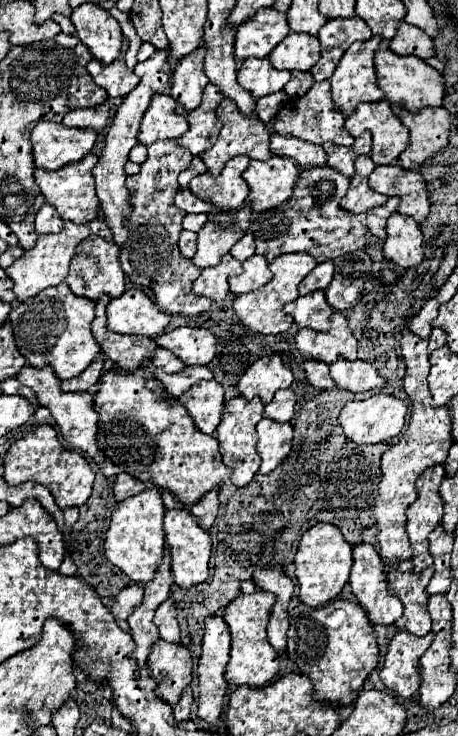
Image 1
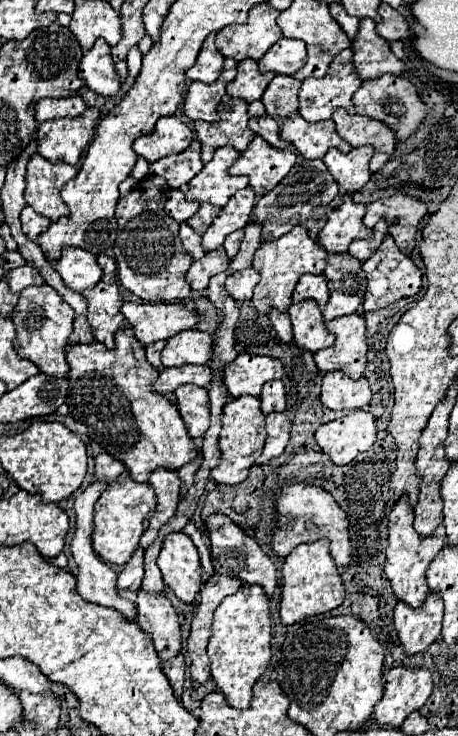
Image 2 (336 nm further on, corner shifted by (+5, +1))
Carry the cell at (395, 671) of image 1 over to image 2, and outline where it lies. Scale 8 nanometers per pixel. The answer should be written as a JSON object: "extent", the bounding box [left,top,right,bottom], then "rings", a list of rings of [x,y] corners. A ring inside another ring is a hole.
{"extent":[394,595,442,655],"rings":[[[428,595],[422,609],[412,609],[402,601],[394,607],[394,625],[406,655],[416,655],[436,643],[442,629],[442,613],[440,595]]]}

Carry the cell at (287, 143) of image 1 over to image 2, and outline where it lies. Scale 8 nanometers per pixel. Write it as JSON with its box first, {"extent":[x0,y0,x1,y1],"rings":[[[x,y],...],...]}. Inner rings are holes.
{"extent":[248,115,292,149],"rings":[[[264,115],[264,117],[250,117],[248,127],[250,127],[256,135],[260,135],[264,141],[268,141],[272,147],[276,147],[276,149],[288,149],[288,147],[292,147],[290,143],[286,143],[284,139],[280,139],[280,135],[278,135],[278,125],[276,125],[276,121],[274,121],[272,117],[268,117],[268,115]]]}

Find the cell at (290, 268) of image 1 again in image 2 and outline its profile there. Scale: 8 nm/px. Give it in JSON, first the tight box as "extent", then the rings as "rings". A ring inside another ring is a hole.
{"extent":[252,227,326,315],"rings":[[[294,227],[290,233],[282,235],[276,241],[262,243],[254,253],[252,267],[262,275],[260,283],[254,287],[252,303],[258,313],[268,315],[272,309],[286,313],[292,303],[292,291],[304,273],[322,273],[326,269],[326,251],[322,245],[312,241],[304,227]]]}

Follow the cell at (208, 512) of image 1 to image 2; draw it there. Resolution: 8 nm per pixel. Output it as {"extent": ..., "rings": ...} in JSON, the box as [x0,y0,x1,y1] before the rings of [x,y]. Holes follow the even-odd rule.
{"extent":[178,457,202,495],"rings":[[[198,457],[196,461],[192,461],[192,463],[188,463],[188,465],[184,465],[184,467],[178,469],[178,477],[180,477],[180,481],[182,481],[182,485],[180,485],[180,495],[186,495],[186,491],[192,487],[194,475],[196,475],[200,463],[202,463],[202,457]]]}

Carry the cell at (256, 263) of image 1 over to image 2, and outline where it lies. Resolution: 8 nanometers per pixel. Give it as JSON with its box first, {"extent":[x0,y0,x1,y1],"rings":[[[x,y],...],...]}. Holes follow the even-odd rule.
{"extent":[226,267,260,301],"rings":[[[248,267],[244,271],[236,271],[232,273],[228,279],[226,279],[226,291],[230,293],[230,297],[234,299],[240,299],[240,301],[246,301],[252,297],[252,291],[254,287],[258,285],[260,281],[260,275],[256,269]]]}

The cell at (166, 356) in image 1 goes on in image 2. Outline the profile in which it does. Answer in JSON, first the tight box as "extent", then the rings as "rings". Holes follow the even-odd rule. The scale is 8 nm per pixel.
{"extent":[146,341,164,369],"rings":[[[156,341],[156,343],[150,343],[150,345],[146,347],[146,357],[148,357],[148,361],[150,361],[156,369],[162,367],[162,361],[160,361],[160,351],[162,351],[162,347],[164,347],[164,341]]]}

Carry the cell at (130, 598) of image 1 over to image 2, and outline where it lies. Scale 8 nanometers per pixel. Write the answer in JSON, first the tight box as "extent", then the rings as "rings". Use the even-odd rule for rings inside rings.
{"extent":[118,547,144,591],"rings":[[[138,547],[138,551],[134,551],[132,559],[118,573],[118,589],[128,589],[128,591],[138,591],[140,589],[140,583],[144,579],[142,557],[144,557],[144,551],[142,551],[142,547]]]}

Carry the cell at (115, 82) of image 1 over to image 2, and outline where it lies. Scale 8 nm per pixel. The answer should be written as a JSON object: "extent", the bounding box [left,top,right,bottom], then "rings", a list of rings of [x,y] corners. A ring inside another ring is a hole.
{"extent":[78,39,122,97],"rings":[[[98,39],[90,51],[84,53],[80,61],[78,77],[98,95],[114,97],[120,93],[122,81],[114,71],[114,61],[110,57],[110,47],[104,39]]]}

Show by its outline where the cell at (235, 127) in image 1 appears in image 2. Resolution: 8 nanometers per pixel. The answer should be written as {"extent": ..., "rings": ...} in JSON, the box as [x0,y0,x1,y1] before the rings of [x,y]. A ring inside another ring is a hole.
{"extent":[196,95,254,163],"rings":[[[226,95],[218,105],[220,121],[206,123],[196,121],[196,139],[202,143],[202,163],[208,163],[218,147],[236,147],[236,151],[246,151],[254,133],[248,129],[248,103],[244,99],[232,99]]]}

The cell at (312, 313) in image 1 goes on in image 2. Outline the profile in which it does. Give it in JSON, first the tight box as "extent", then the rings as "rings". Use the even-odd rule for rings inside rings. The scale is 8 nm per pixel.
{"extent":[288,301,334,353],"rings":[[[314,301],[292,303],[288,309],[288,315],[292,319],[296,345],[316,353],[334,343],[334,335],[324,327],[322,309],[318,303]]]}

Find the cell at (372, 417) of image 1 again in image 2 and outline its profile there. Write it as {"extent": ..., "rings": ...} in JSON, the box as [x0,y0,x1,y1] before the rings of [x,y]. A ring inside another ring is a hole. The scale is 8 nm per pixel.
{"extent":[316,411,376,465],"rings":[[[354,411],[318,427],[316,443],[336,465],[346,465],[358,453],[368,451],[376,441],[376,417],[368,411]]]}

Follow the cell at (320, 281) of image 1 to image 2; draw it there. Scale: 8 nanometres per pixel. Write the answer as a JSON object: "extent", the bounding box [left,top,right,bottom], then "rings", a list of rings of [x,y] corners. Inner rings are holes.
{"extent":[292,275,328,305],"rings":[[[302,275],[296,289],[294,289],[294,295],[292,295],[294,303],[302,301],[302,299],[314,299],[316,303],[320,305],[326,305],[328,303],[328,283],[326,283],[326,277],[324,275]]]}

